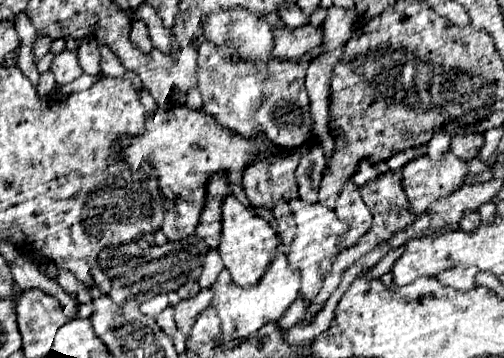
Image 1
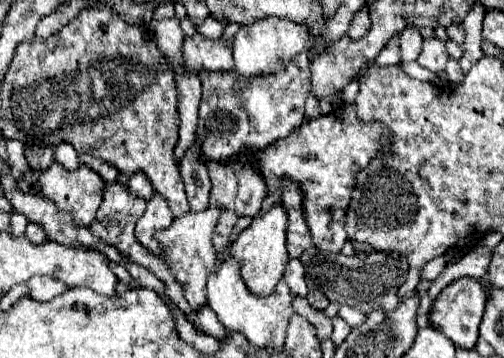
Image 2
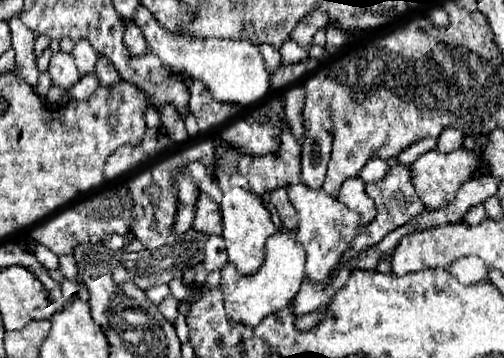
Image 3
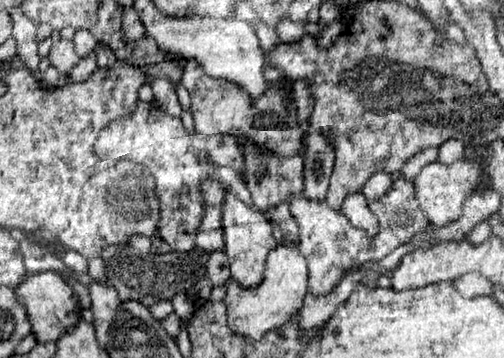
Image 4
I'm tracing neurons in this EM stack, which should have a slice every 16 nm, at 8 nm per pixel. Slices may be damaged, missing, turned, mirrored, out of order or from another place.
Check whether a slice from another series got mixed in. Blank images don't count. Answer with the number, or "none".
none

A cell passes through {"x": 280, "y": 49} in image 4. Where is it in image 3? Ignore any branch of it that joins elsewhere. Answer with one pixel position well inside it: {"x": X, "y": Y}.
{"x": 383, "y": 78}

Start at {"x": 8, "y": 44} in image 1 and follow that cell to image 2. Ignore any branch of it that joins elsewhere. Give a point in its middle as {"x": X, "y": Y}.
{"x": 498, "y": 28}

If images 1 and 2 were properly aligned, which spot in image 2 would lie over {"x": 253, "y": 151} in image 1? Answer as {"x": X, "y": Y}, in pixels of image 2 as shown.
{"x": 253, "y": 162}

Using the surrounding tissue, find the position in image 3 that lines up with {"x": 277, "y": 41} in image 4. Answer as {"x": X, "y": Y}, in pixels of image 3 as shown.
{"x": 283, "y": 63}

